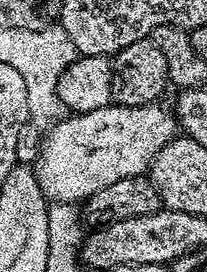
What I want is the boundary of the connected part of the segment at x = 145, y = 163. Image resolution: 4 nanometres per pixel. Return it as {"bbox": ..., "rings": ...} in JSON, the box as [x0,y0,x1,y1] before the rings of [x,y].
{"bbox":[35,102,179,205],"rings":[[[113,102],[108,108],[69,114],[58,119],[48,129],[49,137],[46,138],[45,145],[37,156],[37,164],[35,163],[37,181],[46,200],[58,204],[76,205],[78,202],[84,202],[91,194],[99,194],[99,190],[119,182],[119,178],[146,175],[159,150],[163,150],[163,146],[174,140],[179,132],[176,115],[170,109],[168,112],[161,107],[160,103],[127,106]]]}

